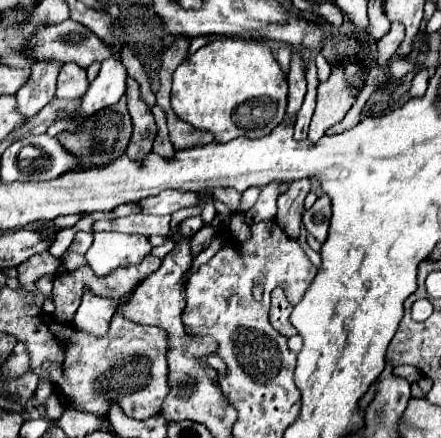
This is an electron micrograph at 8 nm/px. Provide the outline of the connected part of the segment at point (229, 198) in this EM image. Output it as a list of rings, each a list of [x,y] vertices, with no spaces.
[[[213,189],[211,193],[213,193],[213,197],[215,197],[215,199],[223,201],[231,211],[235,211],[235,209],[237,209],[239,199],[241,199],[241,193],[237,193],[235,189]]]

